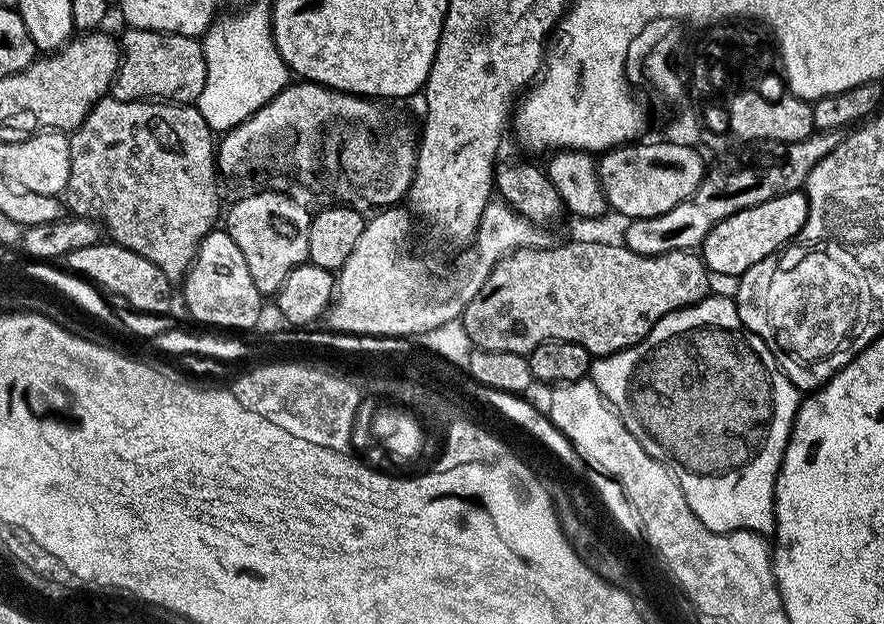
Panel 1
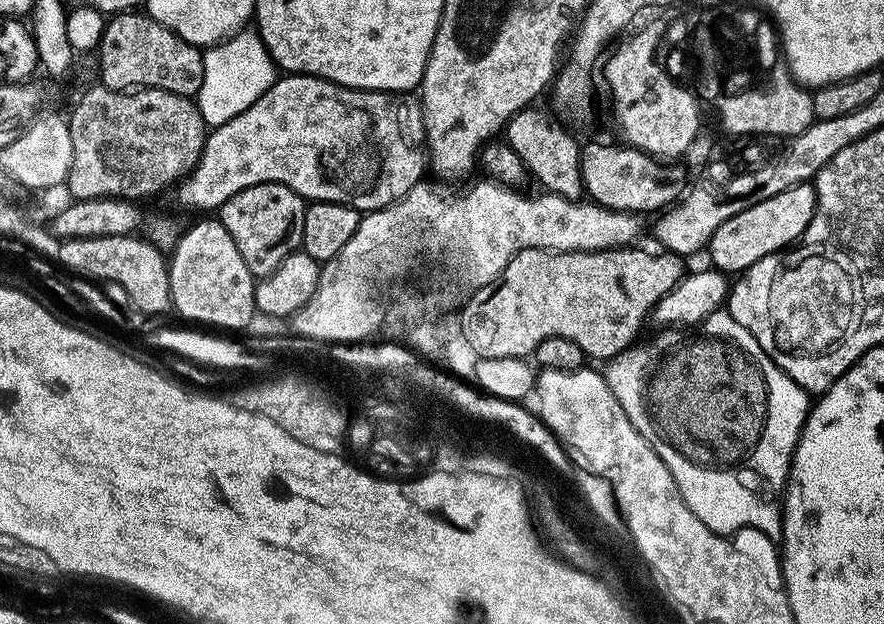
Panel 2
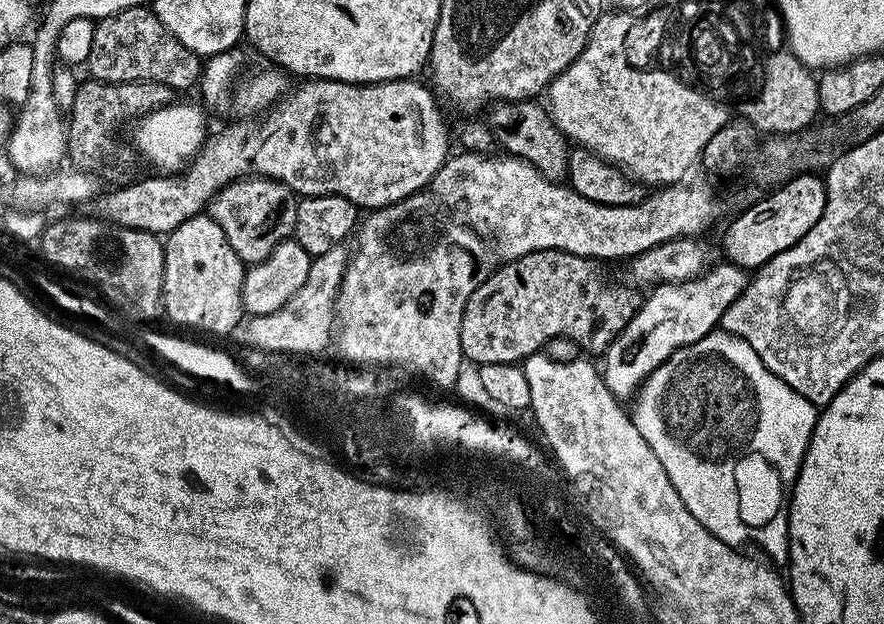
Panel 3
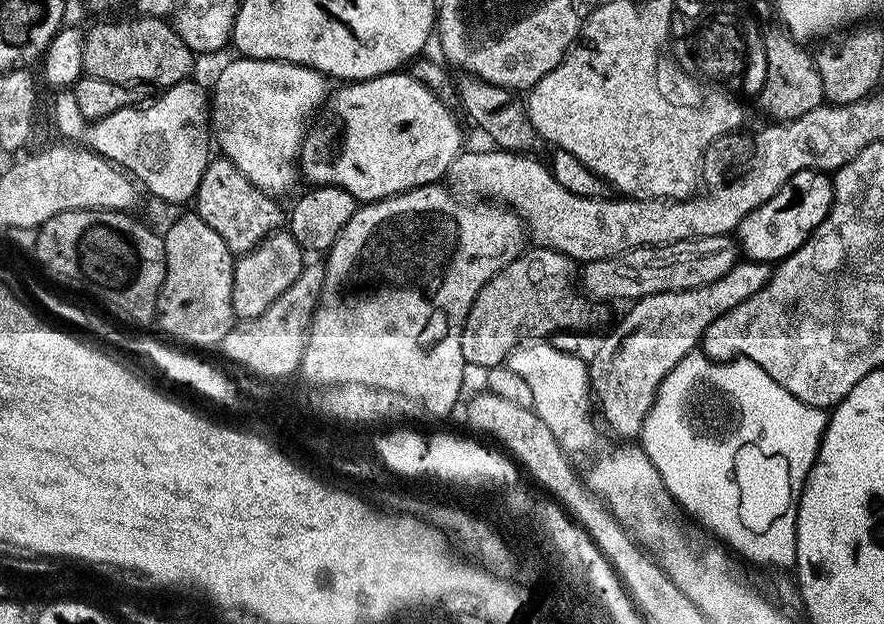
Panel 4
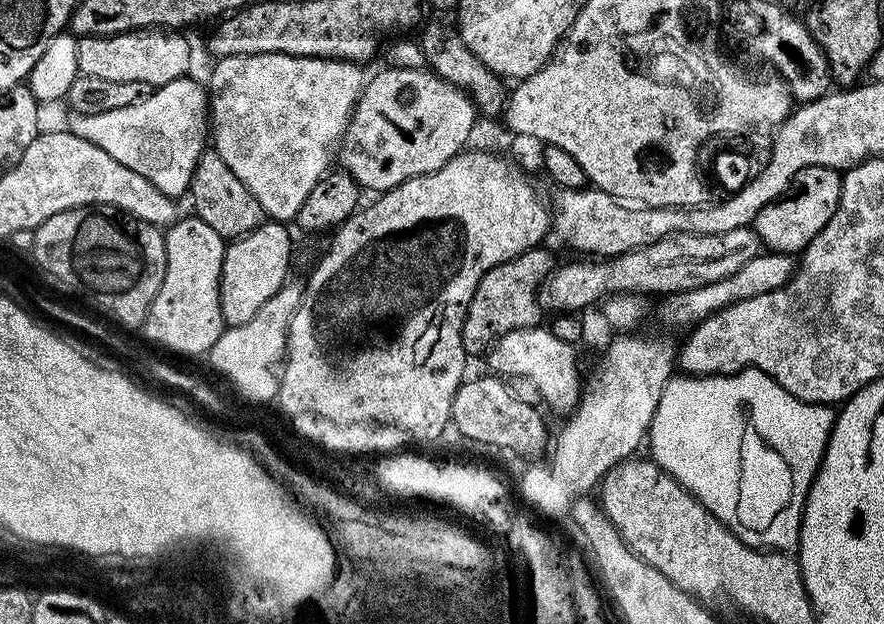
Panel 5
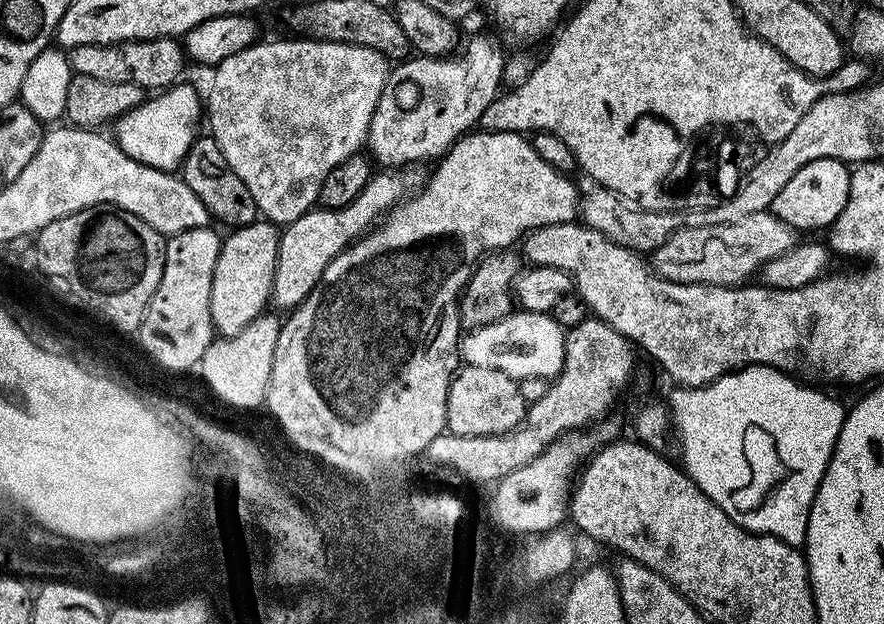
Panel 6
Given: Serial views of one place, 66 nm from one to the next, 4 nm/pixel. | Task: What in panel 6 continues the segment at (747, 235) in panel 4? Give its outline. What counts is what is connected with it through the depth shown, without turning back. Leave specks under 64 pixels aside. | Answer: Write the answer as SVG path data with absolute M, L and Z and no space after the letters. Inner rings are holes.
M818 158L818 162L806 162L774 198L770 209L787 228L800 232L816 232L819 228L831 229L832 223L846 210L846 198L850 198L849 165L834 158Z

